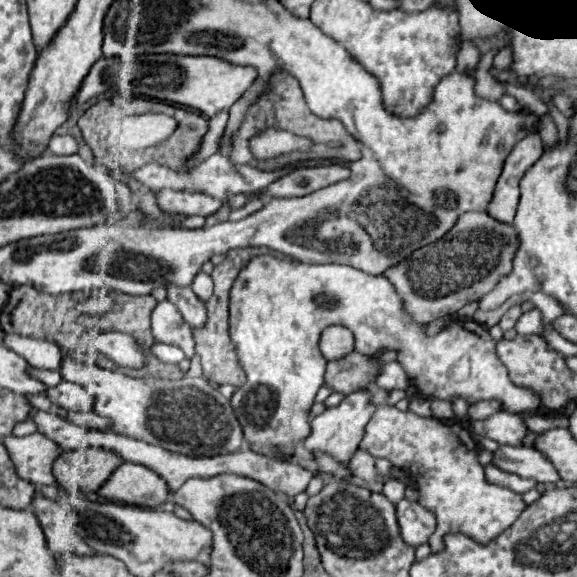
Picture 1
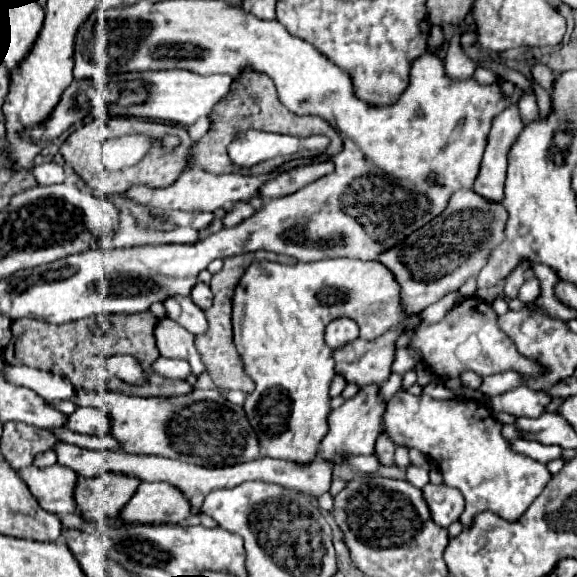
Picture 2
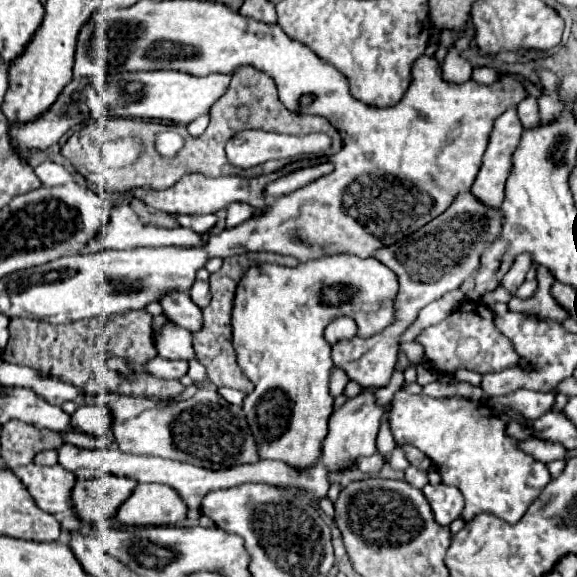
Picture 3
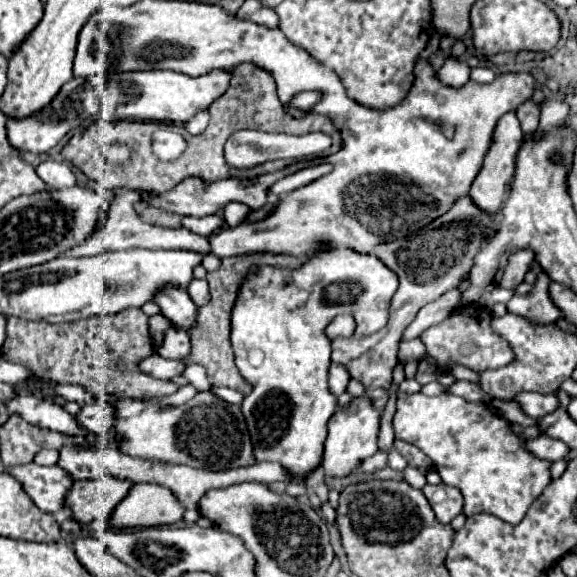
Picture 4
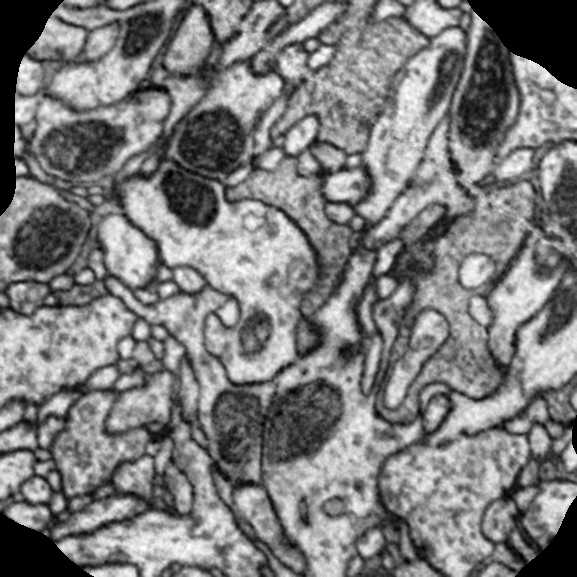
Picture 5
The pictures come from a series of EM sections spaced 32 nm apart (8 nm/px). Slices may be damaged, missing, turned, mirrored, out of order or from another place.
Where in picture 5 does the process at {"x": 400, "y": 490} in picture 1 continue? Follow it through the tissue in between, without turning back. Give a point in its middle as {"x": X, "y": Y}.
{"x": 62, "y": 282}

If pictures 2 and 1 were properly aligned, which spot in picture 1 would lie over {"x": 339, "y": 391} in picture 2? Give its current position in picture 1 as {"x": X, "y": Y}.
{"x": 326, "y": 396}

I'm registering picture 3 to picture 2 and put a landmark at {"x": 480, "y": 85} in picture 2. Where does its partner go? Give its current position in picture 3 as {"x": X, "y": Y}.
{"x": 480, "y": 85}

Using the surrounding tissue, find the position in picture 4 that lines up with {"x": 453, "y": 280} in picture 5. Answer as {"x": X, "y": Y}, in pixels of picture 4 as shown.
{"x": 188, "y": 158}

